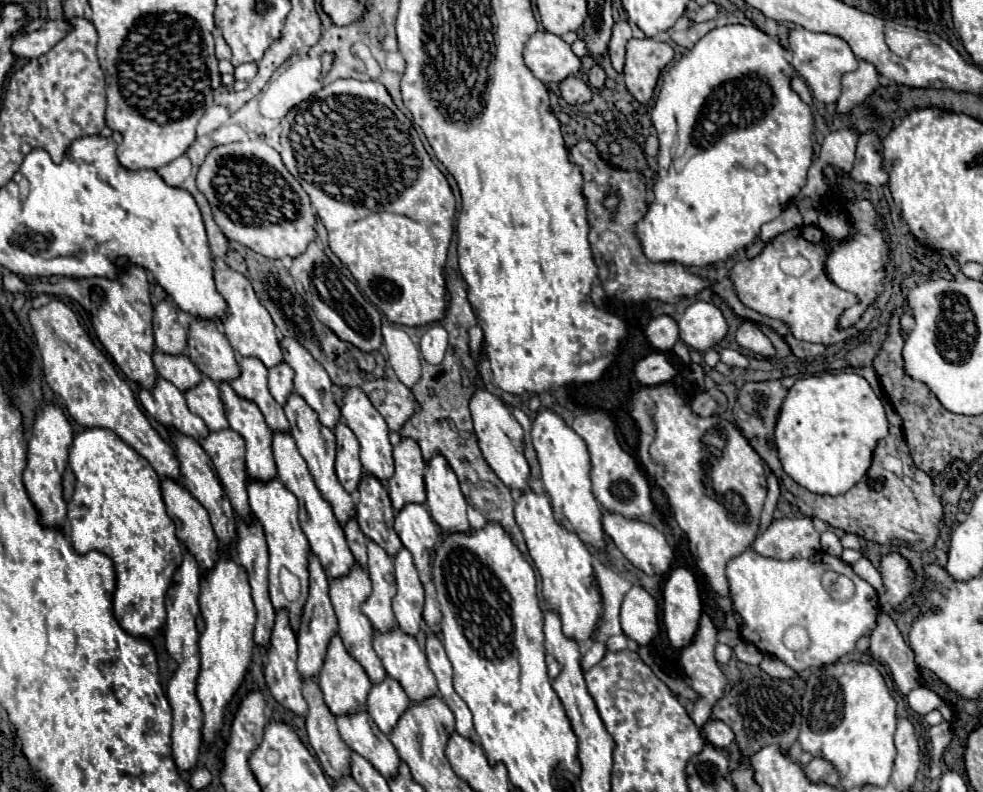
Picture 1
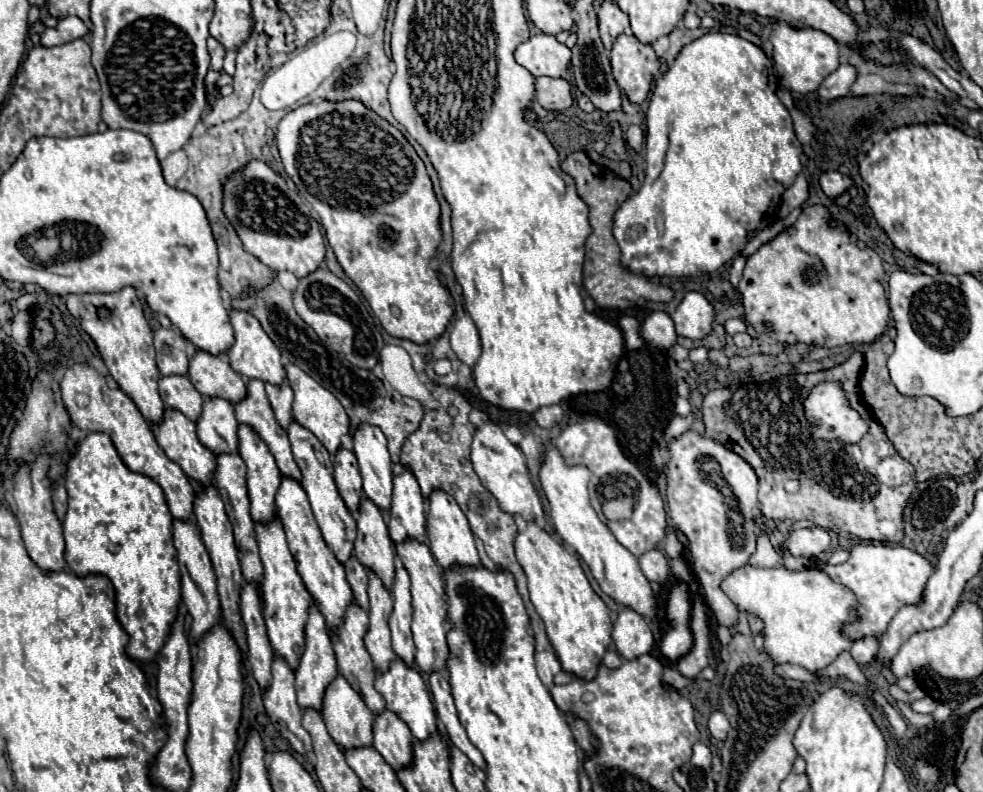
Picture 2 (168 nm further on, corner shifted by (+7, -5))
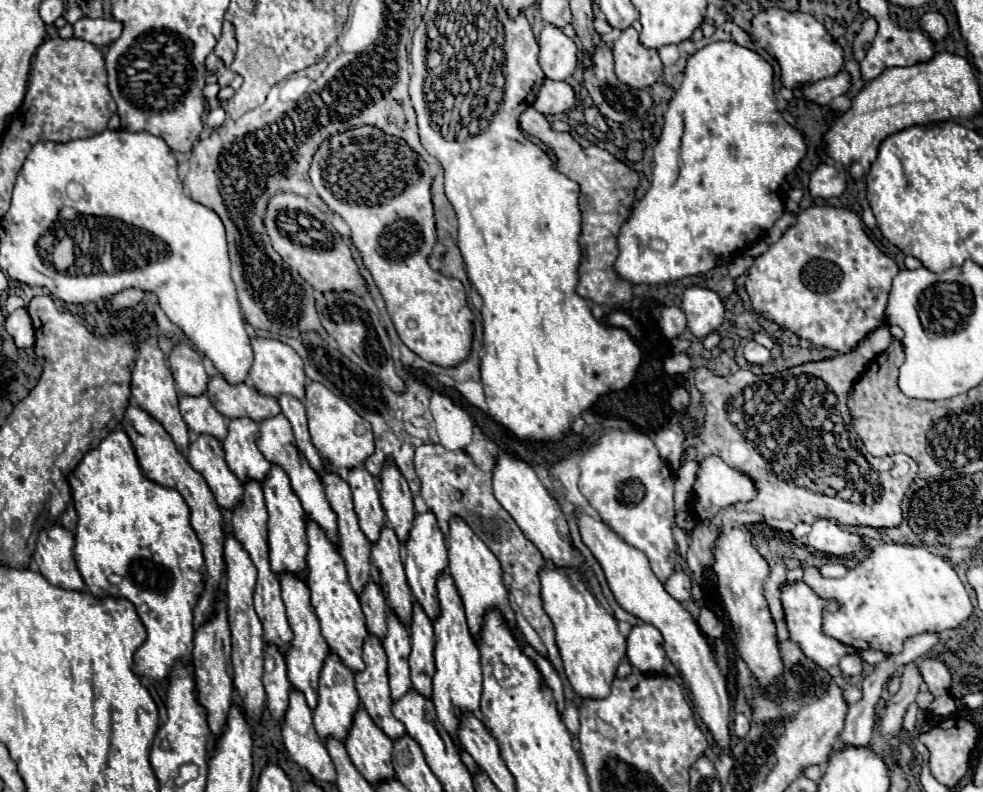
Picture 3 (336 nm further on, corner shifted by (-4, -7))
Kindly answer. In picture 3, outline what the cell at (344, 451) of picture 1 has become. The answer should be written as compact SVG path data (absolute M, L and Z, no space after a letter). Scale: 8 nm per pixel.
M359 466L359 468L349 470L347 482L353 492L359 526L361 526L363 534L371 542L375 542L379 538L379 530L385 526L385 512L383 512L383 506L379 500L375 478L371 476L371 472L367 472L363 466Z

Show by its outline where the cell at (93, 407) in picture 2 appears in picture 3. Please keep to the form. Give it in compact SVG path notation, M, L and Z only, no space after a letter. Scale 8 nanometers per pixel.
M127 406L125 408L125 416L121 420L121 426L123 426L125 434L131 438L131 444L135 448L139 466L145 472L145 476L149 480L161 484L161 486L177 490L183 496L183 500L187 502L187 506L189 506L191 526L195 530L199 542L203 544L203 556L205 556L205 568L207 568L205 590L203 590L203 594L201 594L201 598L197 602L197 612L201 614L201 620L207 620L211 616L213 600L215 600L215 594L219 590L217 586L221 584L221 572L225 570L225 562L223 562L223 540L225 540L225 532L223 532L223 526L221 526L221 512L219 512L219 506L215 502L215 496L209 490L209 486L203 480L203 476L191 468L191 464L181 454L181 450L175 446L175 442L165 432L165 428L151 414L147 414L143 408L139 408L139 406L135 406L135 408Z

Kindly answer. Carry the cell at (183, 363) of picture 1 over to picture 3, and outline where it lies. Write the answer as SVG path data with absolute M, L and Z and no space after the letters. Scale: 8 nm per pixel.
M205 394L199 396L179 396L179 410L191 432L195 434L211 434L217 440L223 440L227 434L227 418L215 410Z

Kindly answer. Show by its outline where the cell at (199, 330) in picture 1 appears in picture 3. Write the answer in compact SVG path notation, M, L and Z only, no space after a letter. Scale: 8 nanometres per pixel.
M221 374L207 384L207 396L225 418L251 418L261 422L279 414L279 404L273 396L265 396L247 384L229 384Z

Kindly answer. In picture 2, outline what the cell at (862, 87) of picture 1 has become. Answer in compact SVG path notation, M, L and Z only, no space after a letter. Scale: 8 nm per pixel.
M840 64L838 70L834 70L830 76L826 76L826 80L820 84L820 88L816 92L818 92L820 98L826 98L826 100L834 100L834 98L846 96L850 86L854 84L856 76L858 74L856 74L854 66Z

